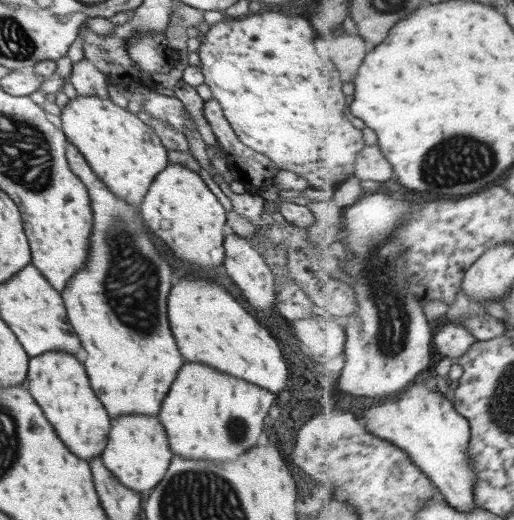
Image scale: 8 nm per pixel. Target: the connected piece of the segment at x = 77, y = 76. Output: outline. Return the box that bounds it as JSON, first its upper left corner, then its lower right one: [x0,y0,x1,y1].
[69,58,108,98]

